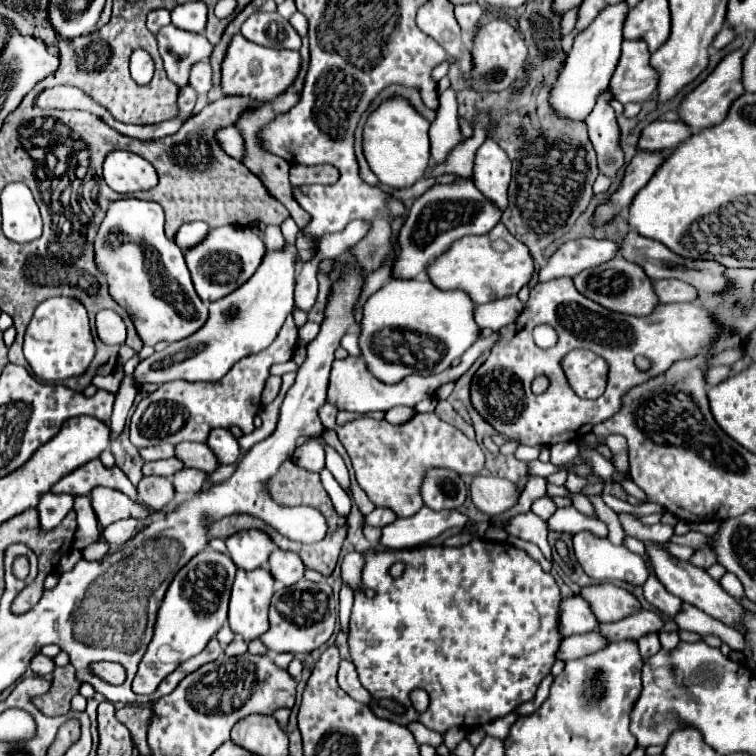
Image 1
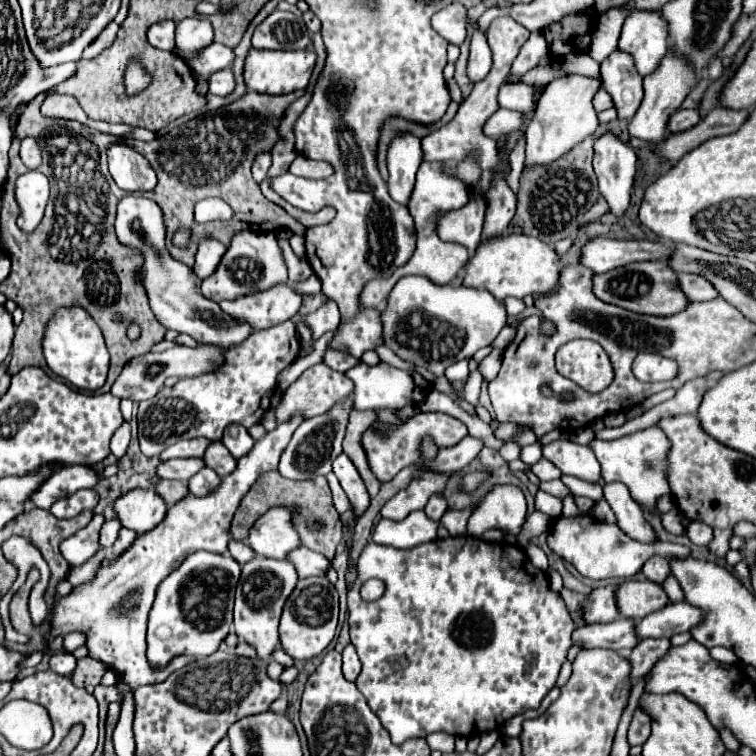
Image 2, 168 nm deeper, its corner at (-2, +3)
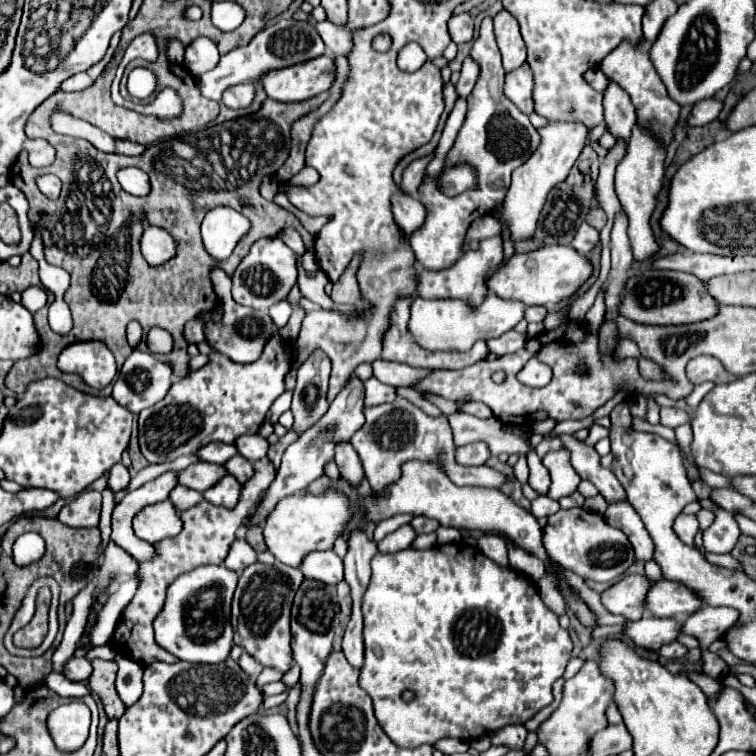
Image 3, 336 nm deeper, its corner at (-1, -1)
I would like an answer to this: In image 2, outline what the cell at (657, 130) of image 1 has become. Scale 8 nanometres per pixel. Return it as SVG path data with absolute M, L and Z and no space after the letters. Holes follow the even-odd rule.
M680 109L670 117L670 131L680 133L690 127L694 127L700 121L700 111L698 109Z

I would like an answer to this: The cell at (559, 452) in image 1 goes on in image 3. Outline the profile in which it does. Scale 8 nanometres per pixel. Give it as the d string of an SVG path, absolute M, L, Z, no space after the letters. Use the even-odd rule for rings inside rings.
M531 451L531 453L527 455L527 463L529 463L529 469L531 469L531 473L529 473L529 485L531 485L535 491L539 491L539 493L545 495L547 489L549 489L549 485L551 485L549 469L541 463L541 459L537 457L535 451Z

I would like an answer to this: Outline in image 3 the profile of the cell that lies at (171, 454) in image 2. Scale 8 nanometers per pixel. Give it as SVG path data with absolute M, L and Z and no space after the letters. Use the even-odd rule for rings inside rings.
M209 443L209 447L201 447L201 451L195 451L193 455L199 457L201 461L223 465L229 457L237 455L237 449L233 445L225 445L225 443Z

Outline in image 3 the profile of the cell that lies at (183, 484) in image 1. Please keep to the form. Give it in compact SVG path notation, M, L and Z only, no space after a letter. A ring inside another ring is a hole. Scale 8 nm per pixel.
M225 475L225 479L219 479L213 487L209 487L209 491L205 491L203 497L213 505L235 507L239 499L239 489L241 485L237 483L237 479L233 479L233 475Z

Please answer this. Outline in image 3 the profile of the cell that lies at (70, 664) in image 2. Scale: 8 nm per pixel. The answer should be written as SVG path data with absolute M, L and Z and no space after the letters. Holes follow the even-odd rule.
M73 657L63 667L63 675L69 681L85 681L85 679L89 679L91 671L93 671L93 667L91 667L91 663L85 657Z

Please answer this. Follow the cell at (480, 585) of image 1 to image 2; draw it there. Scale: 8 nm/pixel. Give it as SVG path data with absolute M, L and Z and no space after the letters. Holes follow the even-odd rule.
M470 535L436 539L436 541L418 545L410 551L402 551L396 547L378 545L374 541L370 541L358 559L358 579L352 587L352 591L348 591L348 613L350 613L350 617L348 617L350 639L352 639L354 647L358 649L358 657L362 661L362 671L356 679L356 687L366 697L370 709L378 715L380 723L390 733L390 737L396 745L400 745L408 739L414 739L414 737L426 737L436 731L452 733L456 737L468 737L468 735L472 737L474 733L484 735L492 729L494 731L502 729L504 723L514 715L522 715L528 709L538 709L542 699L556 685L560 667L566 661L568 649L572 647L572 631L576 629L562 597L550 589L548 575L542 569L534 567L532 561L526 557L526 553L518 545L510 545L510 543L494 545L494 543L486 543L482 539L474 539ZM372 577L382 579L386 583L386 591L378 601L368 603L360 597L360 587L364 581L368 581Z

